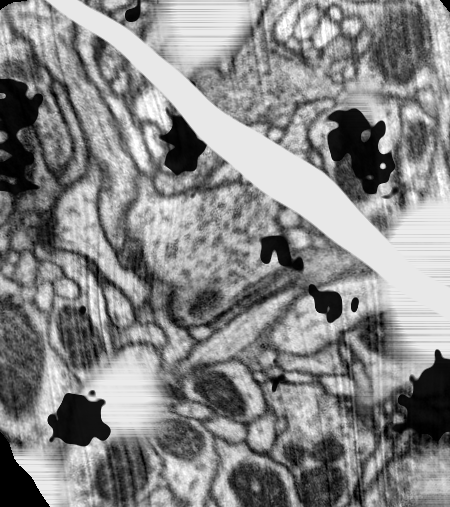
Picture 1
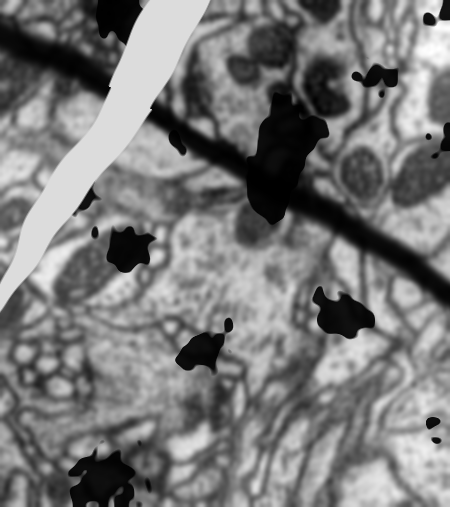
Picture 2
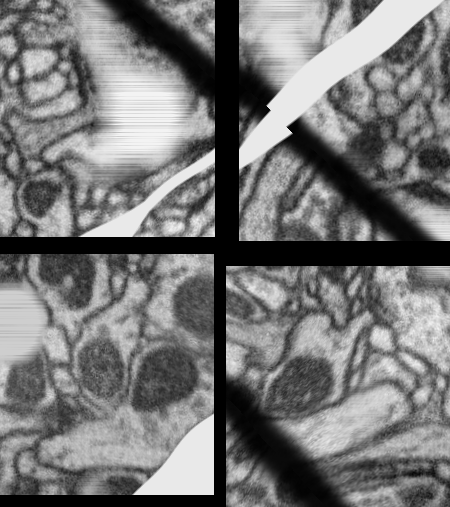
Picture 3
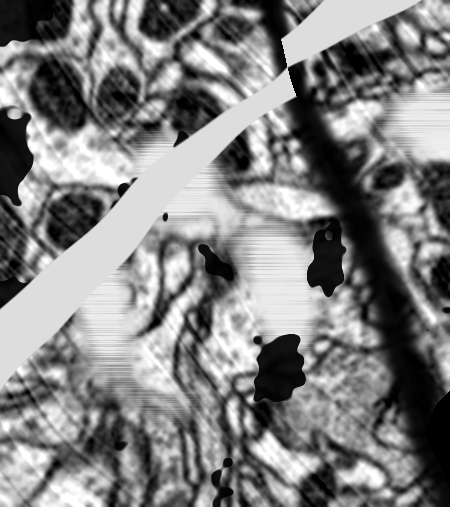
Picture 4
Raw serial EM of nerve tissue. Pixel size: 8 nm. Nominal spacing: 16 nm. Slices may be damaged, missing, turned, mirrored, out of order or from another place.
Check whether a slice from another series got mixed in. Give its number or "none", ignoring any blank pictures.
none

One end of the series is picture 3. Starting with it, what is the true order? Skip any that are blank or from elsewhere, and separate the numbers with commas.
3, 1, 4, 2

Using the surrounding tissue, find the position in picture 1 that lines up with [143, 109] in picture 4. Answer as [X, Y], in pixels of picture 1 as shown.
[187, 413]

